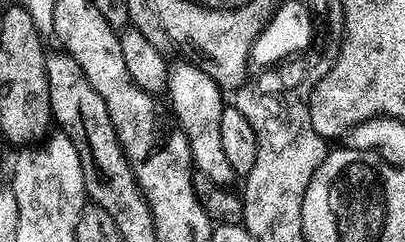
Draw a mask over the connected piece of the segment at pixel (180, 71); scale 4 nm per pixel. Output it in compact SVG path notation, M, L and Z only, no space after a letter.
M195 63L180 64L168 73L166 96L172 99L172 112L176 115L175 123L184 132L186 142L190 146L192 163L195 171L207 174L213 182L225 186L235 185L238 177L234 166L226 158L222 150L222 110L226 106L225 93L216 85L214 78L206 74Z

